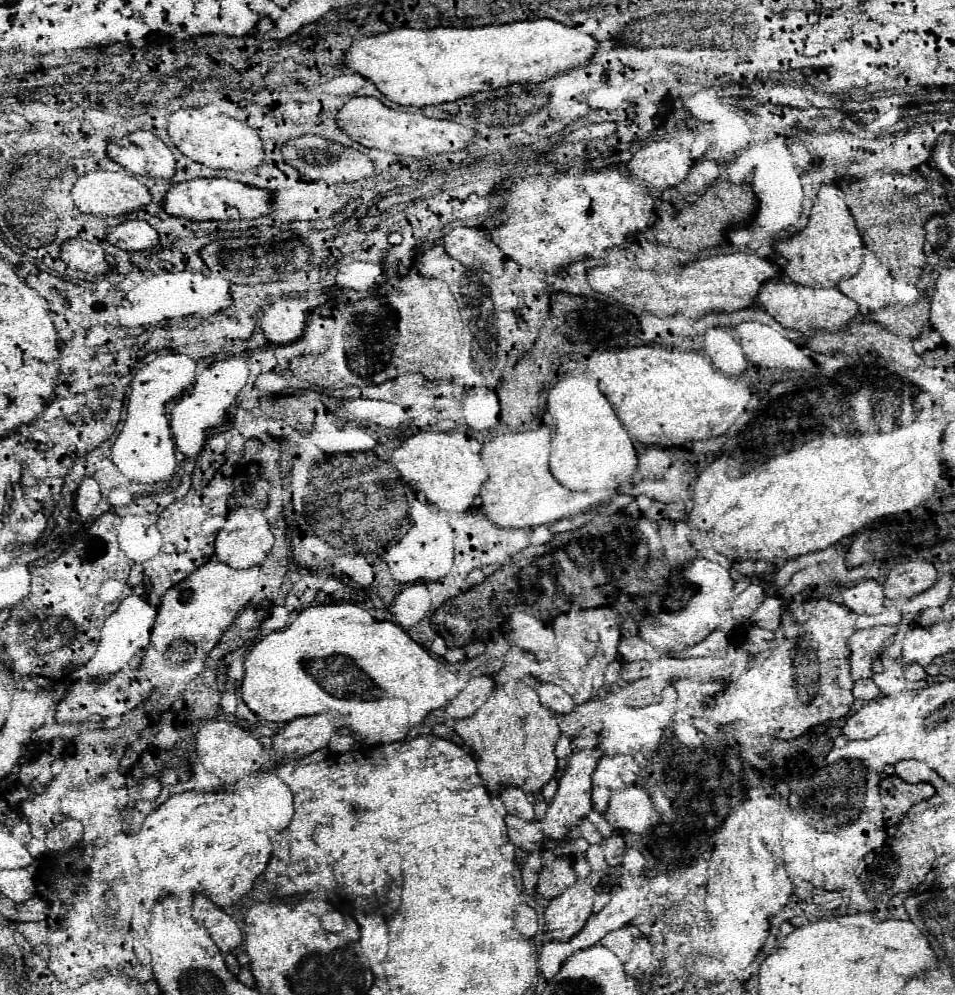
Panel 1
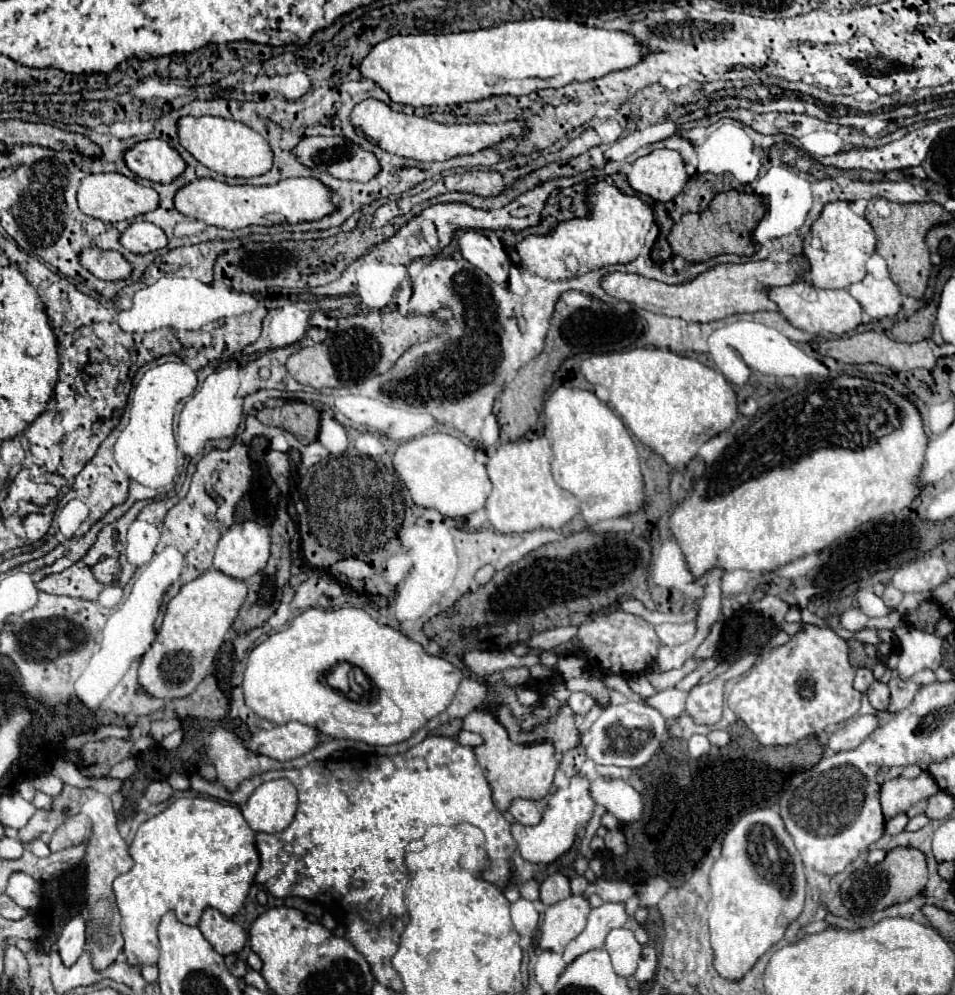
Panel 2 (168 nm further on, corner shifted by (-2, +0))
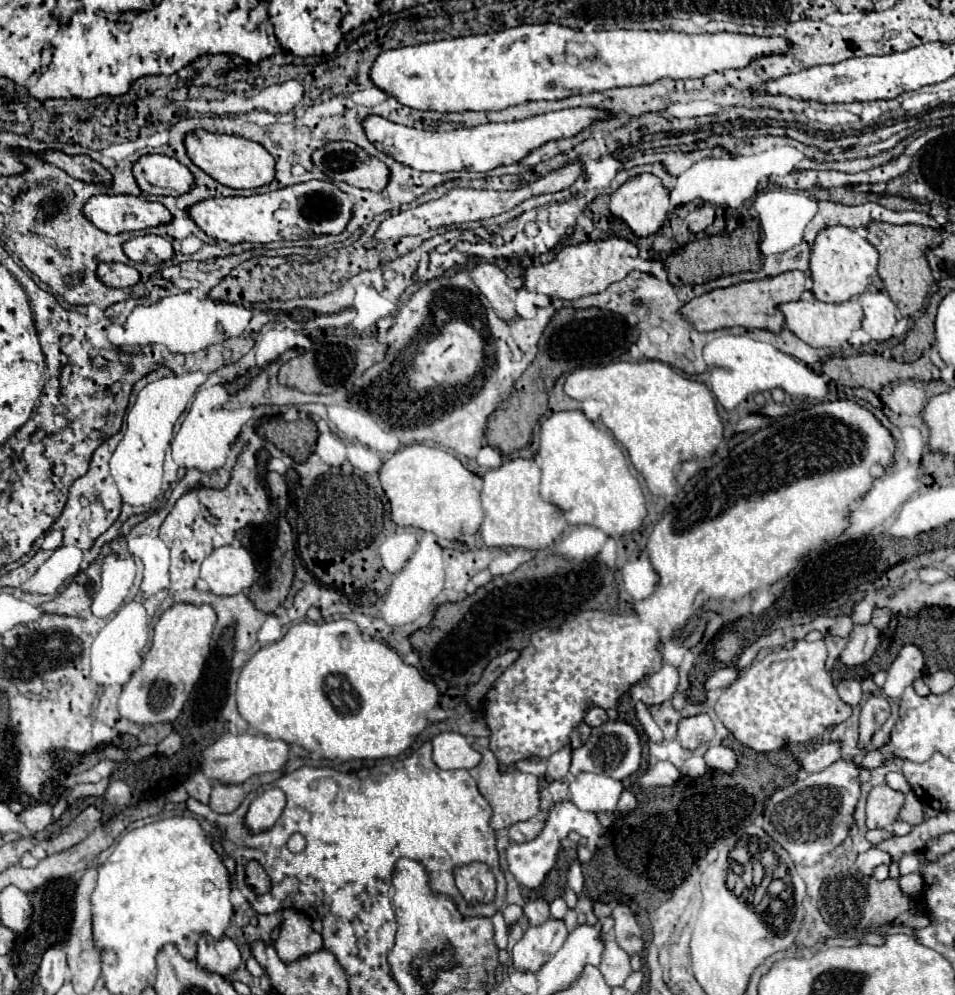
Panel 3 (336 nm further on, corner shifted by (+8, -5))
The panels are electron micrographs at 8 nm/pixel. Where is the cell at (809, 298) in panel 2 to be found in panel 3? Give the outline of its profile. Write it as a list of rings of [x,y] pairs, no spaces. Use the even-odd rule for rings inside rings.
[[[807,298],[783,304],[781,312],[785,314],[785,326],[813,348],[839,348],[841,344],[849,342],[853,330],[861,328],[863,320],[863,310],[857,300],[849,300],[843,304],[827,304],[817,298]]]

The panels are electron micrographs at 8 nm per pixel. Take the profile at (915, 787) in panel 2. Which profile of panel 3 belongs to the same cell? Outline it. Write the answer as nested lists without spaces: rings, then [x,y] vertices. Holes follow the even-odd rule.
[[[885,784],[873,786],[865,804],[867,828],[889,828],[899,816],[903,798],[901,792],[895,792]]]

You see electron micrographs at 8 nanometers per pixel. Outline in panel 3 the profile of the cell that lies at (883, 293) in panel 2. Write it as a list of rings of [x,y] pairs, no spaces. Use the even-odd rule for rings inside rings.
[[[865,292],[863,296],[857,296],[857,300],[865,312],[863,330],[871,340],[879,344],[891,340],[897,324],[897,306],[893,306],[893,300],[883,292]]]

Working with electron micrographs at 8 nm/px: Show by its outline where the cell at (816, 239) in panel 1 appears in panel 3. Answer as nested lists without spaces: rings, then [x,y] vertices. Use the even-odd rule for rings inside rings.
[[[833,226],[819,232],[811,250],[811,280],[813,294],[821,302],[841,304],[857,294],[863,294],[871,284],[871,274],[877,270],[879,252],[871,246],[865,228]]]

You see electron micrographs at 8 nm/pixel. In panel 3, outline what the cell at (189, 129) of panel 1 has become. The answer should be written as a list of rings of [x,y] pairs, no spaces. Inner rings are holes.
[[[195,130],[187,134],[185,148],[195,166],[207,172],[213,180],[229,188],[259,188],[275,180],[275,158],[257,142],[245,140],[235,134],[211,134]]]

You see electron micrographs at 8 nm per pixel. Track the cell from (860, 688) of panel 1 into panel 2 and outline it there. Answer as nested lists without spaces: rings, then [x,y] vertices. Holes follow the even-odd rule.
[[[873,681],[871,687],[865,691],[873,709],[887,709],[889,705],[889,687],[881,681]]]

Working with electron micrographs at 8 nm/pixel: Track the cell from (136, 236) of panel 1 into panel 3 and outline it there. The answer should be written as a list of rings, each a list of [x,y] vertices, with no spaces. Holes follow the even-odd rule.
[[[153,234],[137,236],[125,242],[123,250],[133,262],[145,262],[145,264],[163,264],[163,262],[169,262],[175,254],[169,240]]]

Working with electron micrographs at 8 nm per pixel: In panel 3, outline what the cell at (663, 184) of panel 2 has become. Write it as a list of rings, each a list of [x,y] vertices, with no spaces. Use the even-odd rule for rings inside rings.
[[[641,174],[625,182],[621,188],[617,188],[611,194],[609,210],[615,220],[621,220],[635,236],[647,238],[657,234],[663,228],[663,222],[669,212],[669,192],[663,188],[661,180],[653,174]]]

